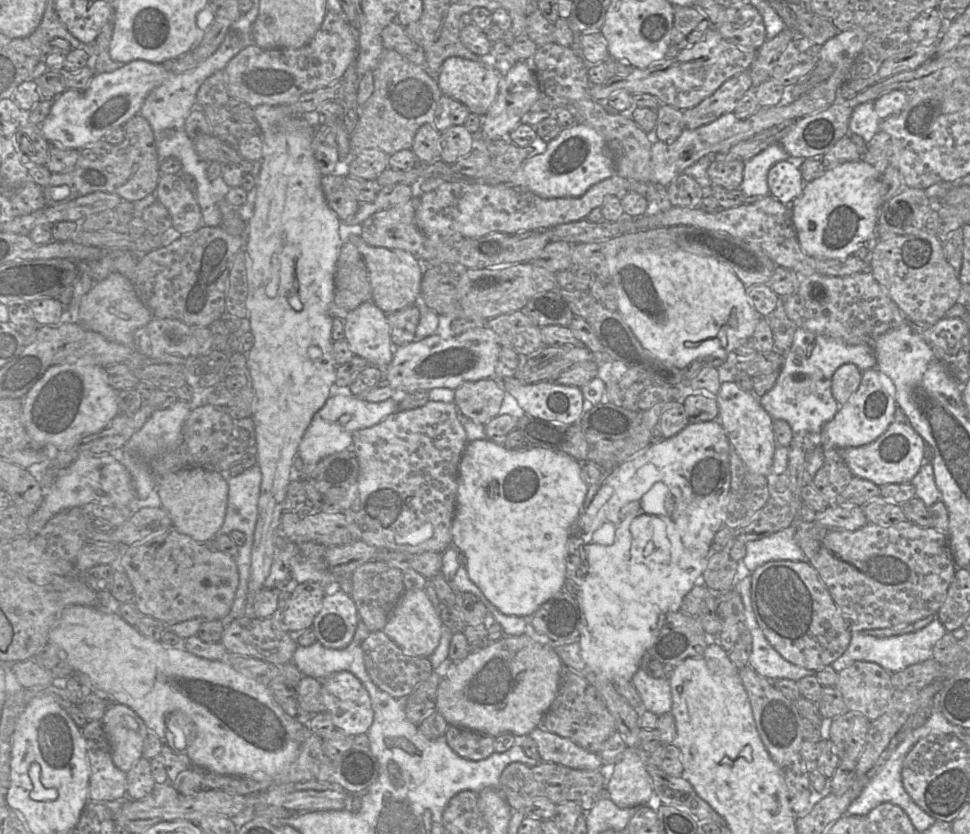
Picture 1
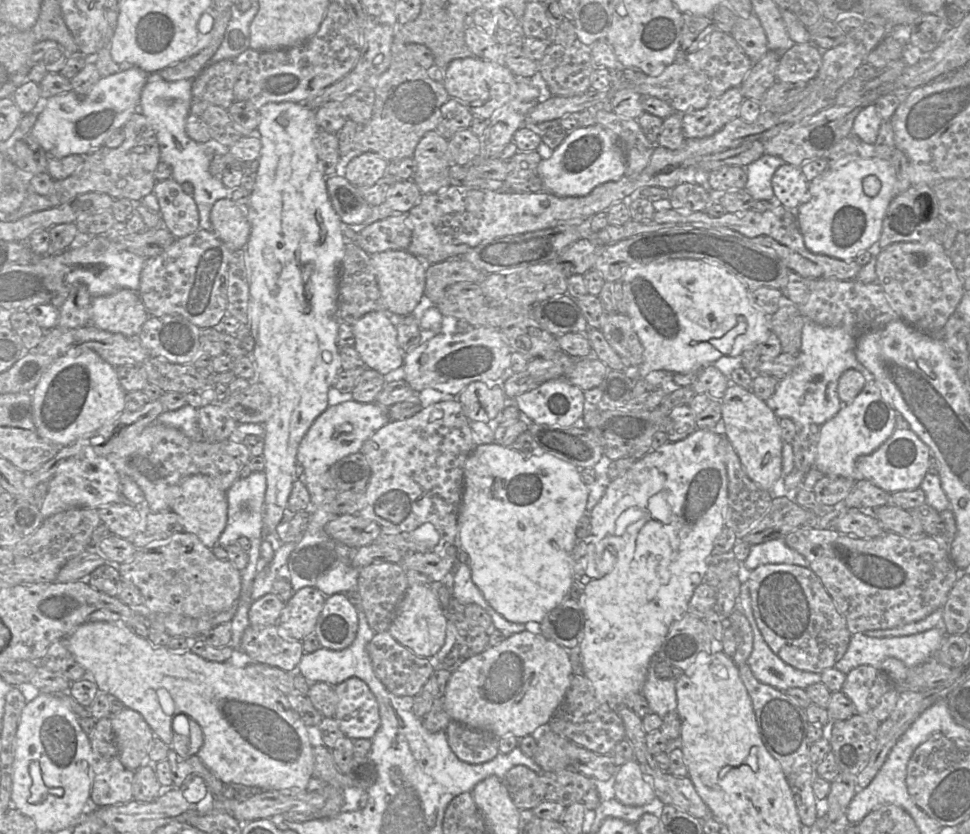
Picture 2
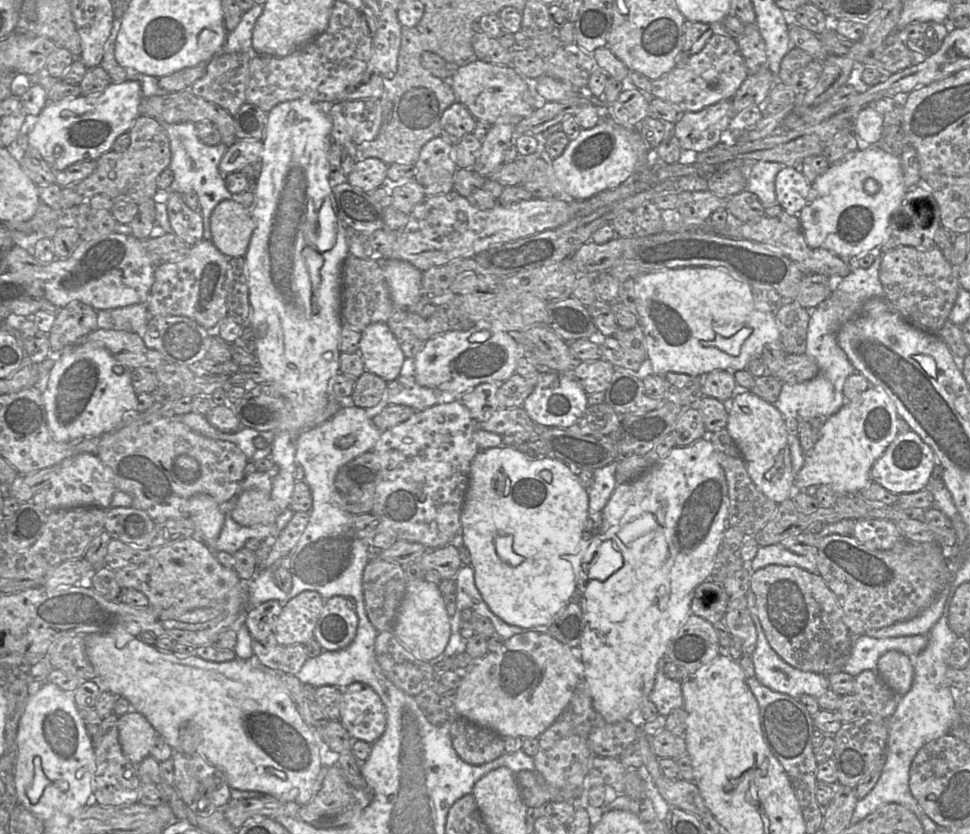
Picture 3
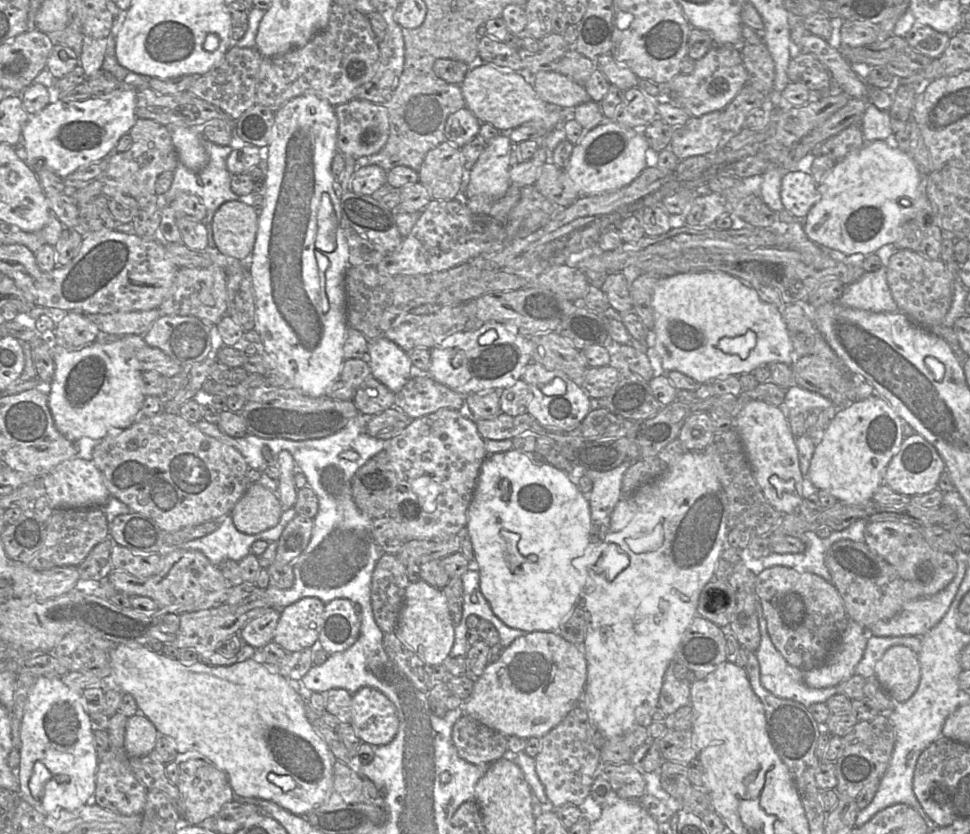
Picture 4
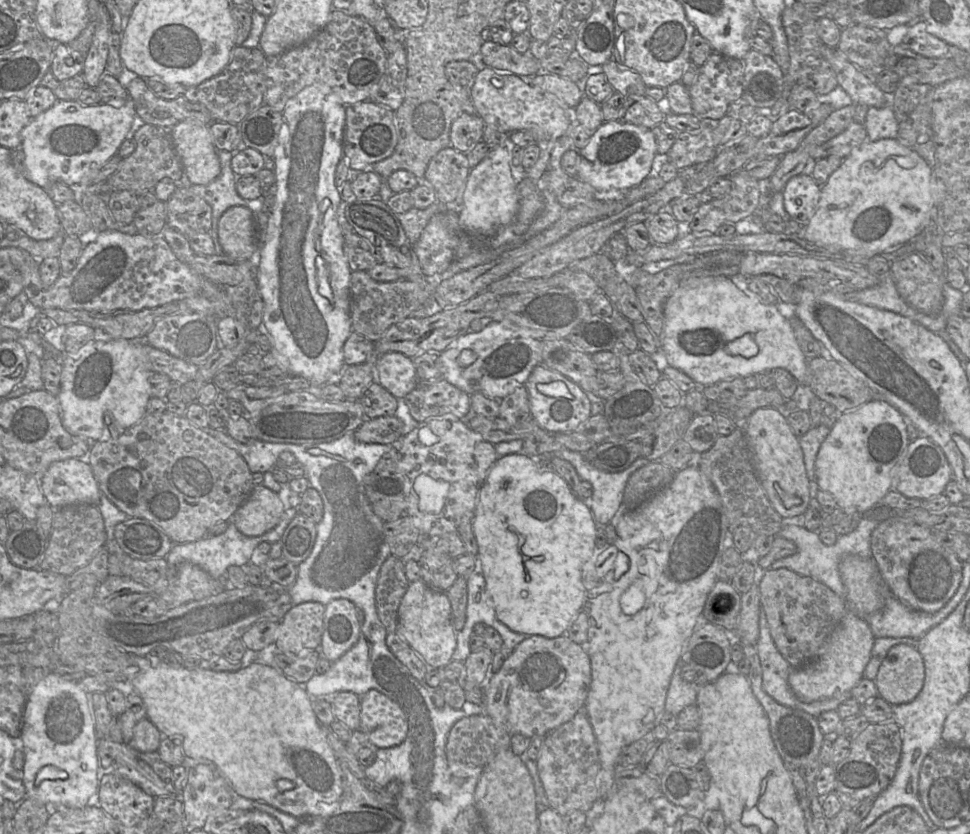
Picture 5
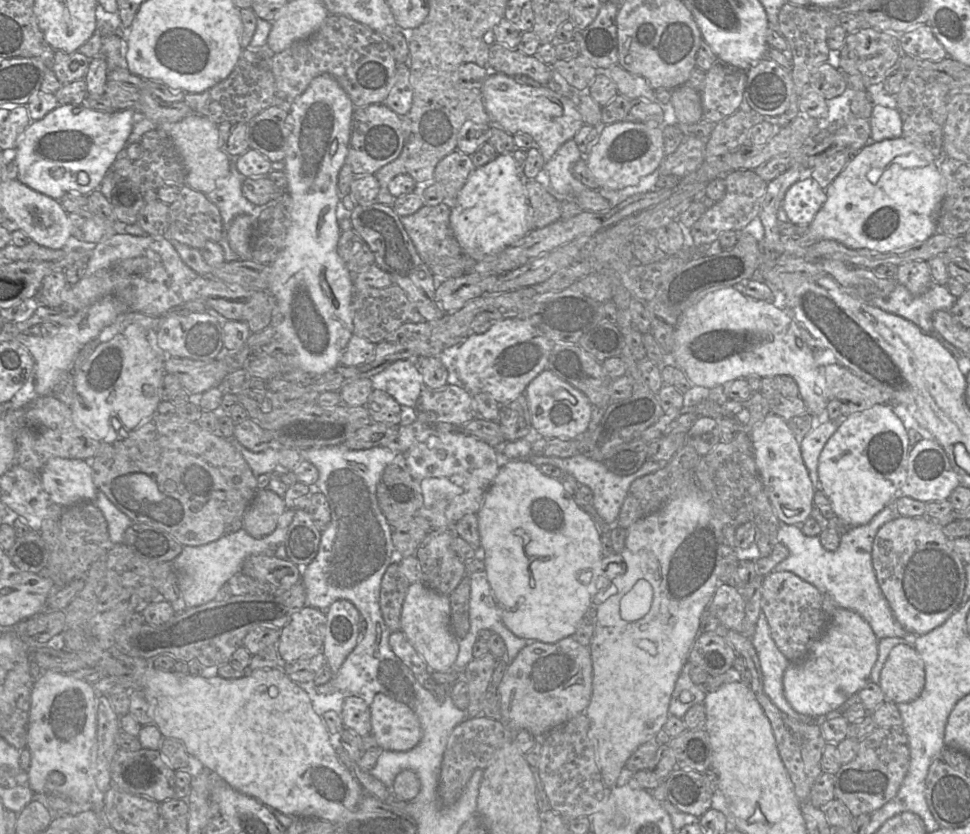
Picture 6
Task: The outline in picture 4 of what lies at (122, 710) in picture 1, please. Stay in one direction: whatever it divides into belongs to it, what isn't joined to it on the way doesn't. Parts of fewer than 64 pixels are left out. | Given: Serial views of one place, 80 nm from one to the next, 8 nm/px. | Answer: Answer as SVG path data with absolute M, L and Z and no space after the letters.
M144 715L128 717L126 723L124 749L130 758L140 758L154 751L160 733Z

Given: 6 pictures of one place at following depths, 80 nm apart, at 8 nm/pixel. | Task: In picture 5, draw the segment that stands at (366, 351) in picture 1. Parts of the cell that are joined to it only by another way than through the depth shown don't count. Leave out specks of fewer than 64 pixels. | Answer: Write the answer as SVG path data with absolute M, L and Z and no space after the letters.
M386 352L375 358L378 383L396 398L404 398L418 382L413 359L400 352Z

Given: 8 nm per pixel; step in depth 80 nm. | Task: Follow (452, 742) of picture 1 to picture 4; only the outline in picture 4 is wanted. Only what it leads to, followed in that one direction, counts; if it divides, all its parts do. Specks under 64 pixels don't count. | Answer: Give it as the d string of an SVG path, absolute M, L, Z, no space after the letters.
M463 715L452 728L452 742L465 761L479 765L502 758L508 738L470 715Z

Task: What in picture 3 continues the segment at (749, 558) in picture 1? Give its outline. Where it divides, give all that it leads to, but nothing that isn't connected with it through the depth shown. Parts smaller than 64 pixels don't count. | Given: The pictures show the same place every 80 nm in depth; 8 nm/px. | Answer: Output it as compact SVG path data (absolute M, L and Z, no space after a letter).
M781 543L759 546L756 556L751 560L752 570L756 571L767 565L798 566L811 573L818 573L813 560L784 548Z

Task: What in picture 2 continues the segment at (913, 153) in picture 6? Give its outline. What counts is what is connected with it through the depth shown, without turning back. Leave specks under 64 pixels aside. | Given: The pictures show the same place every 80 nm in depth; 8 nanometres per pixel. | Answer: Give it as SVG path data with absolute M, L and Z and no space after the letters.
M852 154L843 157L834 165L829 166L820 176L817 176L809 182L807 201L799 205L799 207L795 210L798 226L803 235L806 248L815 254L823 254L844 261L854 260L860 252L868 250L880 239L885 213L890 202L895 196L897 196L896 174L895 168L890 161L878 157L863 158L859 154Z

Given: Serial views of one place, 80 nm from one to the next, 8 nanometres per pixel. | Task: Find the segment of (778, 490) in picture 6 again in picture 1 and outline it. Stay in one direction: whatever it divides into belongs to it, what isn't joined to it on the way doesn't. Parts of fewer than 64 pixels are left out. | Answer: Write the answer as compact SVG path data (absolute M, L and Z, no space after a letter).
M733 381L721 383L716 401L719 408L717 420L723 426L731 447L751 472L767 477L771 473L777 446L774 439L773 418L761 406L759 399L750 391L742 390Z

